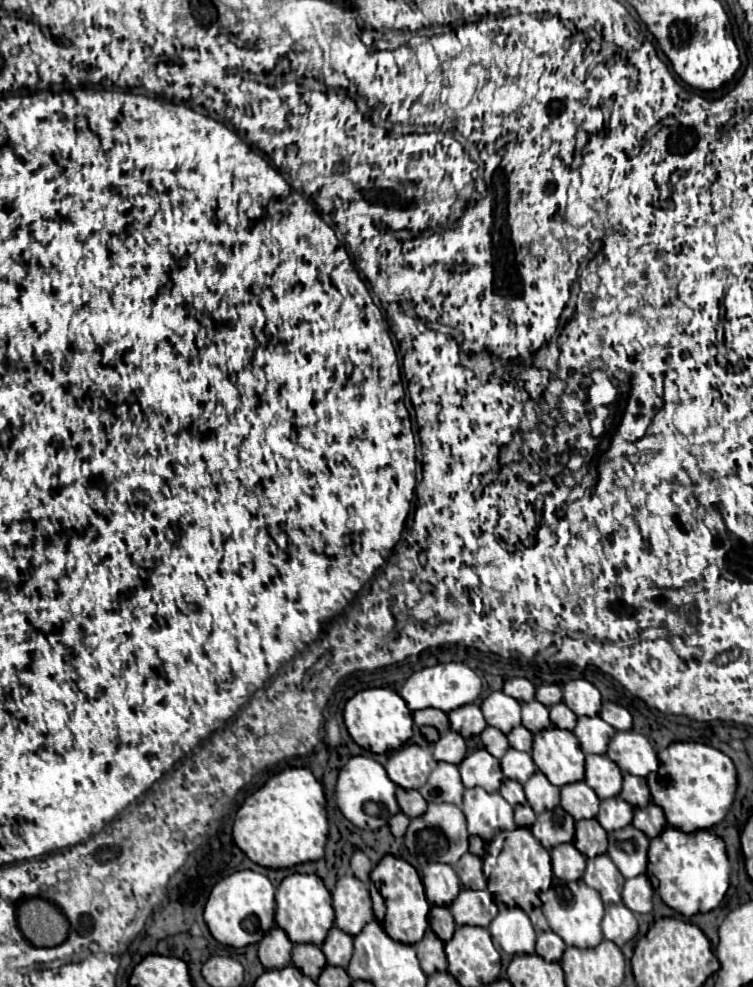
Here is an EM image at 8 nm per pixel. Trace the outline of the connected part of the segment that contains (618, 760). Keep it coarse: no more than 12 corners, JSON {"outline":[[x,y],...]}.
{"outline":[[633,730],[617,732],[607,756],[627,774],[659,768],[651,742]]}

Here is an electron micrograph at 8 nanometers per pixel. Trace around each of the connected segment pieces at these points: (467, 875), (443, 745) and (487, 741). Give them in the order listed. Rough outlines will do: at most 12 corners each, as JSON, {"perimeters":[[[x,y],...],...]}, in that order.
{"perimeters":[[[467,852],[453,868],[465,888],[485,890],[479,856]],[[455,732],[435,742],[435,760],[459,764],[467,744]],[[487,726],[481,740],[489,754],[503,758],[509,750],[507,736]]]}

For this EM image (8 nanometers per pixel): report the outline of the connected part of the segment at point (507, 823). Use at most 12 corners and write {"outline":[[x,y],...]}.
{"outline":[[469,788],[469,834],[493,840],[515,830],[513,806],[499,792]]}

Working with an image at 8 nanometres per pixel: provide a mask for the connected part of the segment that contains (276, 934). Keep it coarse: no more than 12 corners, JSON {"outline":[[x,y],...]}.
{"outline":[[273,926],[259,942],[267,970],[291,964],[293,942]]}

